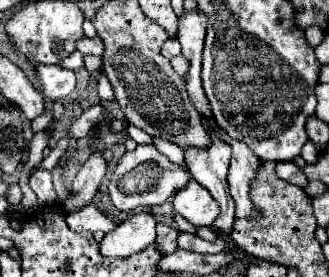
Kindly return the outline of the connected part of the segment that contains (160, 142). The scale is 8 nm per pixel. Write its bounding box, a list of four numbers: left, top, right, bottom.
[152,137,186,167]

